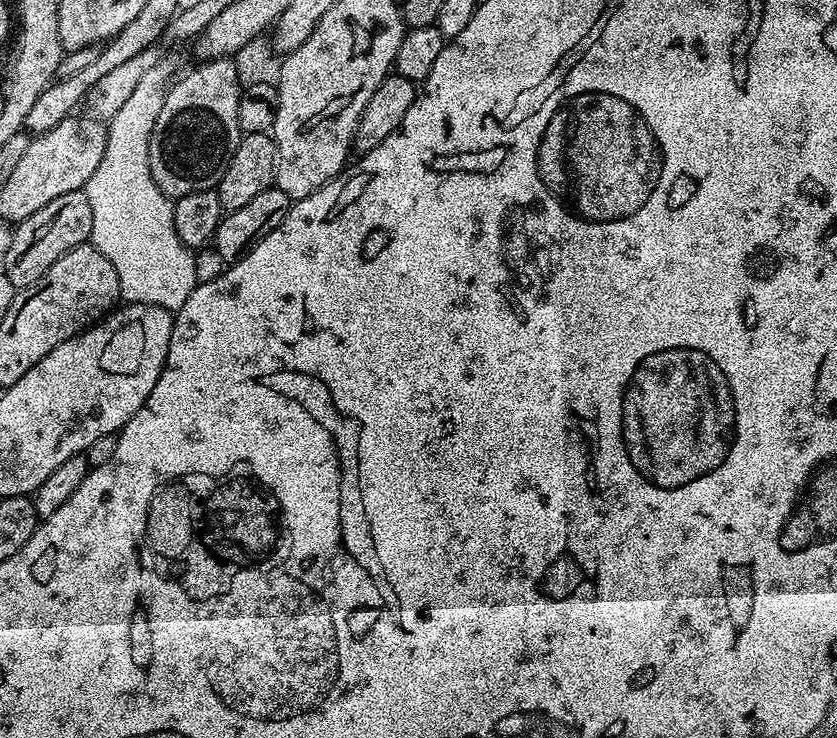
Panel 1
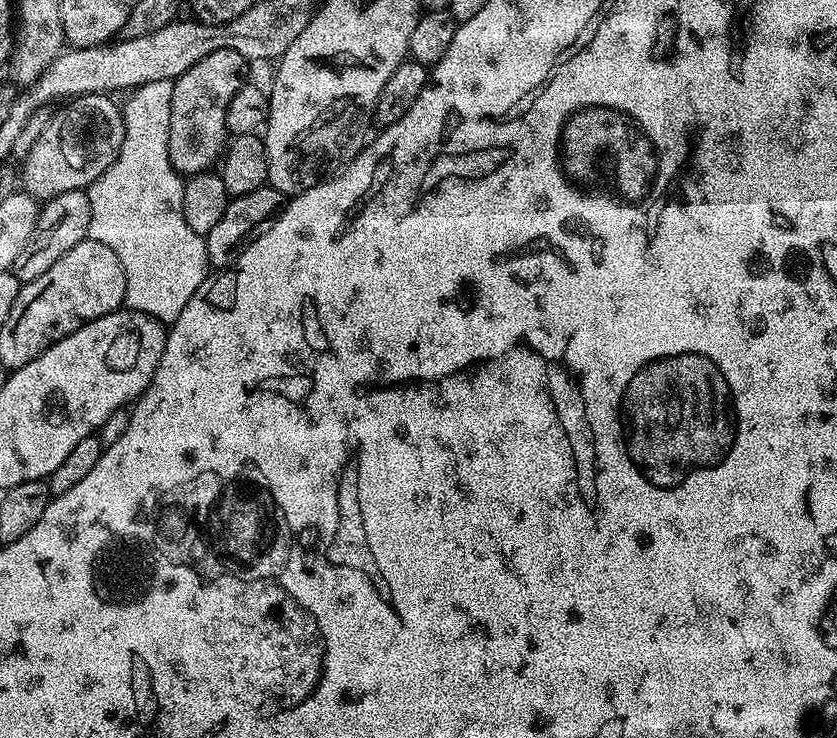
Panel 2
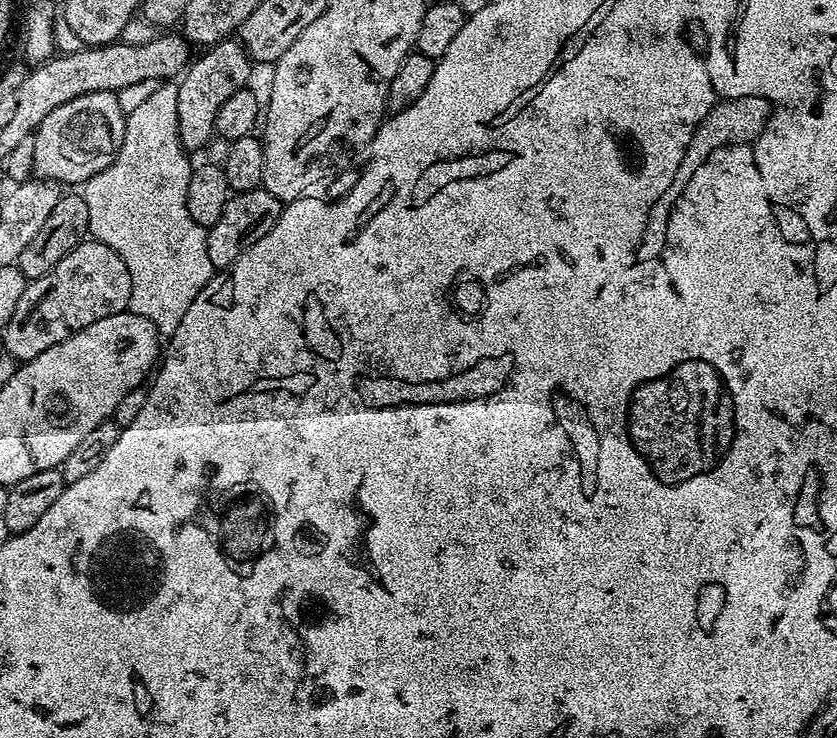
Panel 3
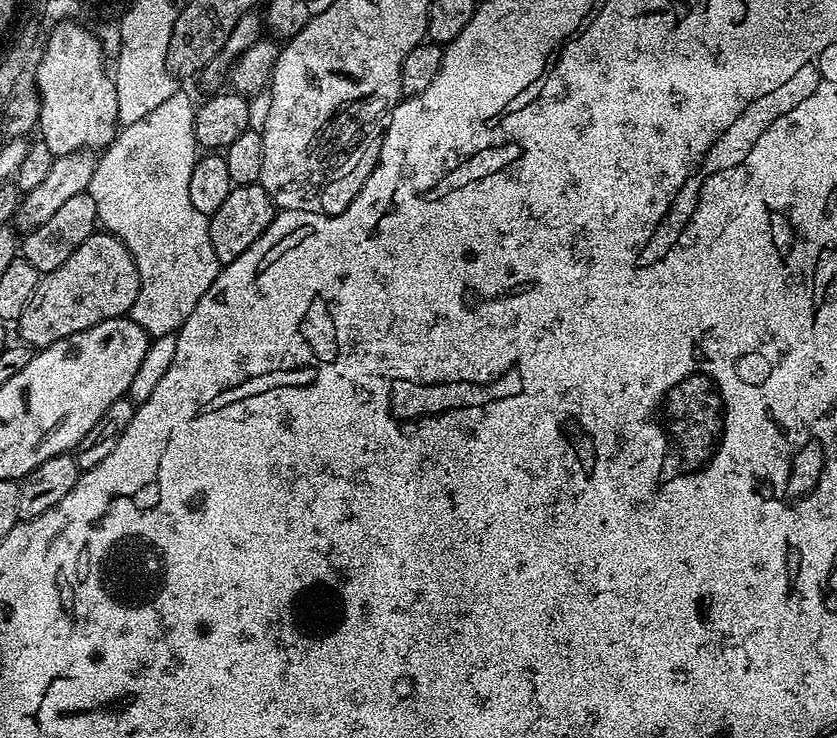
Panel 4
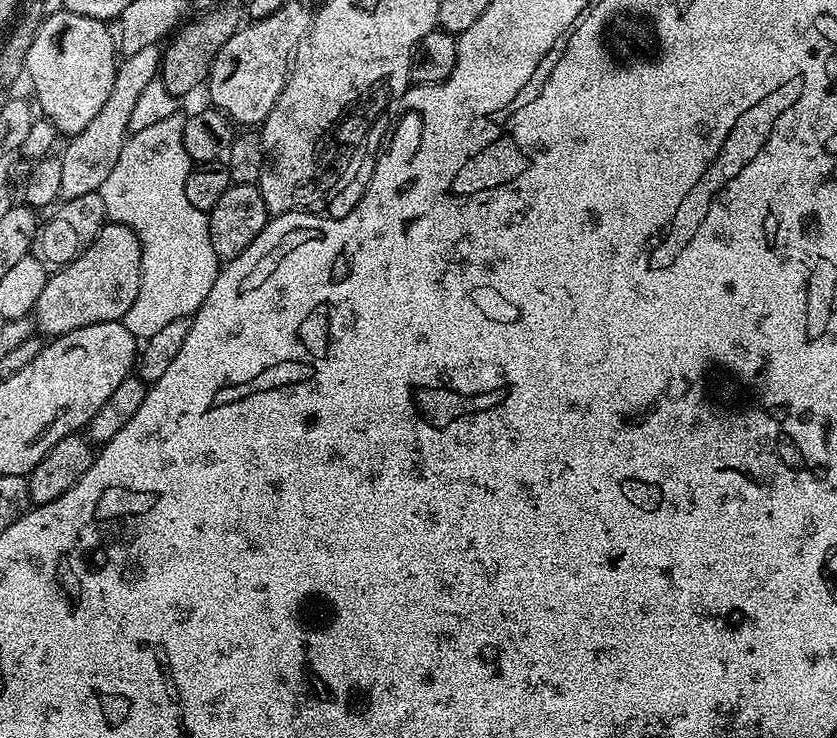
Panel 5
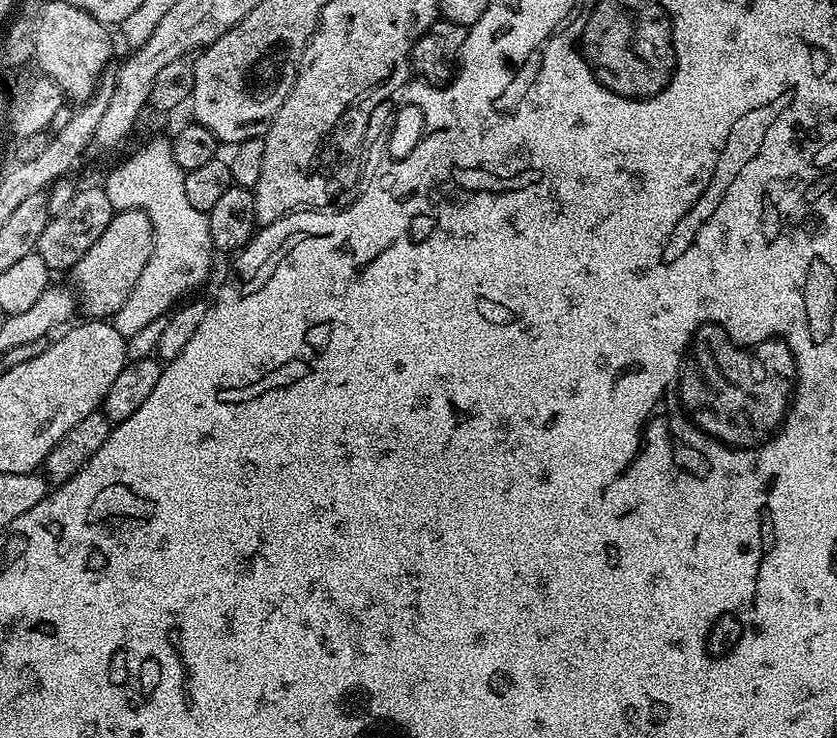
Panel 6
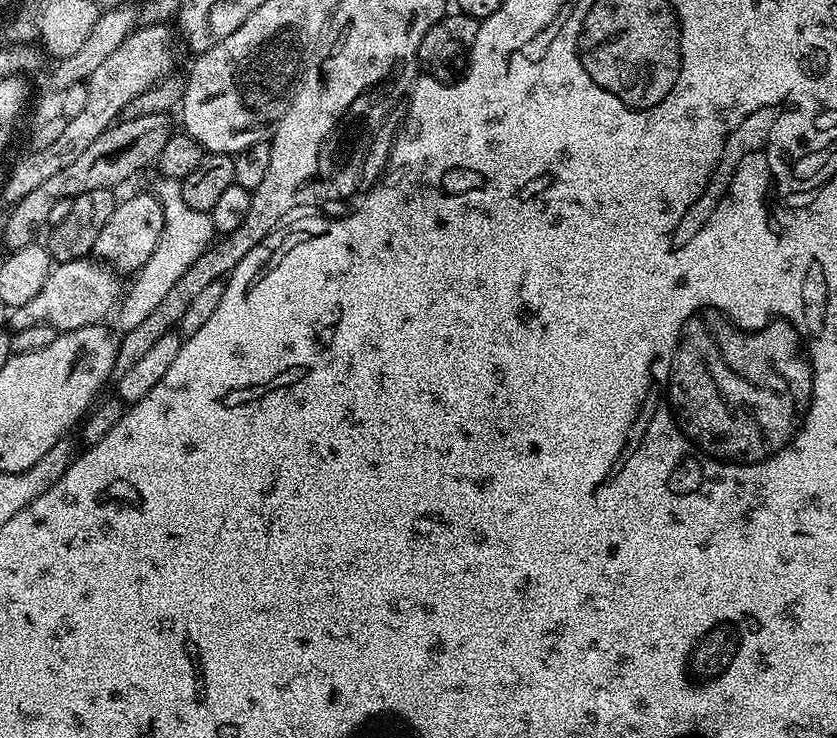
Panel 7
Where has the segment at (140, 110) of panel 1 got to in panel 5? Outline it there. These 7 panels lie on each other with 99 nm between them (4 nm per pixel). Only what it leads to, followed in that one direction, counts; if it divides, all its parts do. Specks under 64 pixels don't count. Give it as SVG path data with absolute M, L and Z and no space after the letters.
M177 114L170 118L163 119L162 122L158 122L155 126L149 126L147 130L138 130L137 132L131 133L128 139L124 141L122 154L118 154L118 162L114 162L114 170L110 170L110 178L106 178L106 182L99 190L102 202L106 206L108 220L114 224L130 226L130 230L134 230L138 234L138 242L142 246L142 274L140 275L138 298L134 298L134 306L130 306L130 310L126 310L122 321L126 326L126 330L130 330L130 334L134 334L134 338L137 342L154 338L154 334L158 334L158 330L163 330L170 322L178 322L178 318L191 318L195 316L196 311L206 302L206 294L210 294L210 286L214 286L214 282L218 278L222 267L222 261L219 256L214 254L214 246L210 243L208 213L198 210L198 206L192 205L192 203L186 199L186 178L192 173L194 162L186 154L186 146L182 146L184 122L185 117Z

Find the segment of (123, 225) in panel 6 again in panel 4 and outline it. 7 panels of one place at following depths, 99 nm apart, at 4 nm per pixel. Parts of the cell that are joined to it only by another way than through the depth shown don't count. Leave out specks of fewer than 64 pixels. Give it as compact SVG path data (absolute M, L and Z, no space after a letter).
M97 230L58 266L58 270L41 275L40 284L20 315L19 339L39 350L62 338L70 338L70 334L90 330L90 326L98 322L128 316L139 289L138 266L134 266L130 250L126 250L118 237Z

